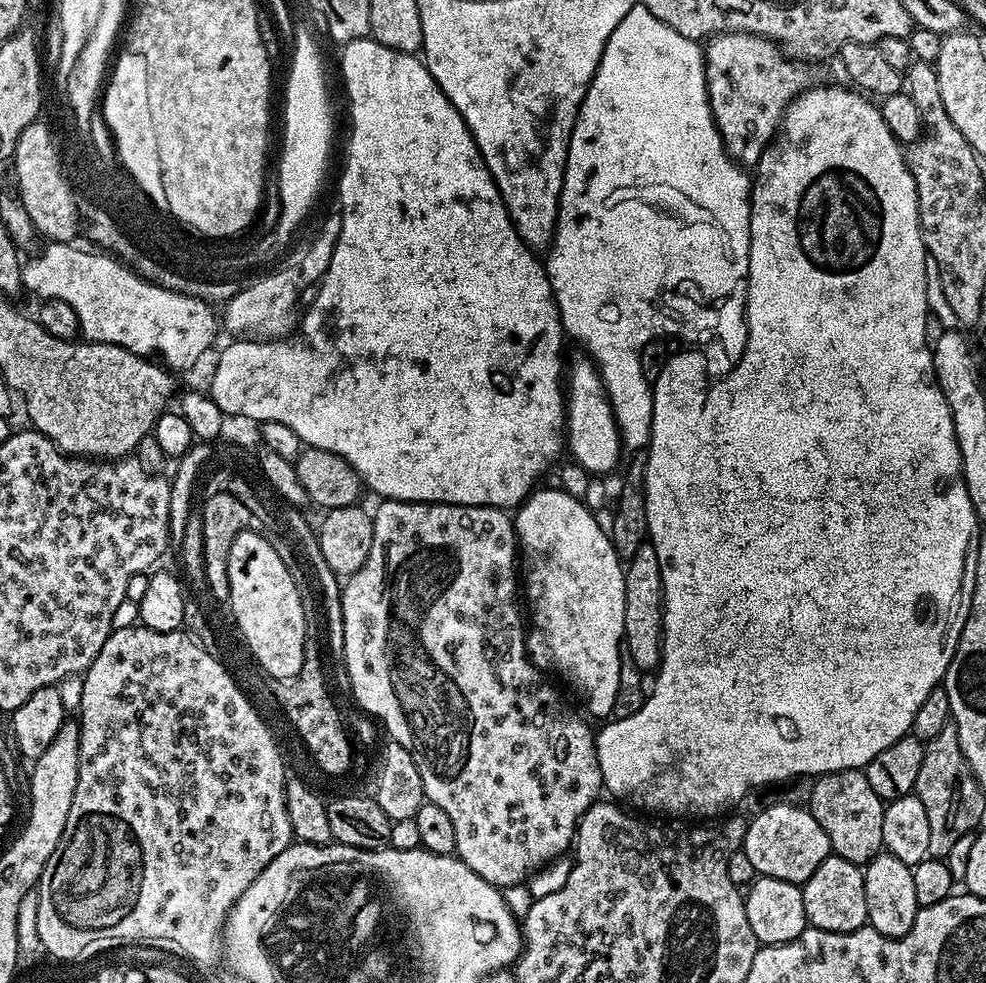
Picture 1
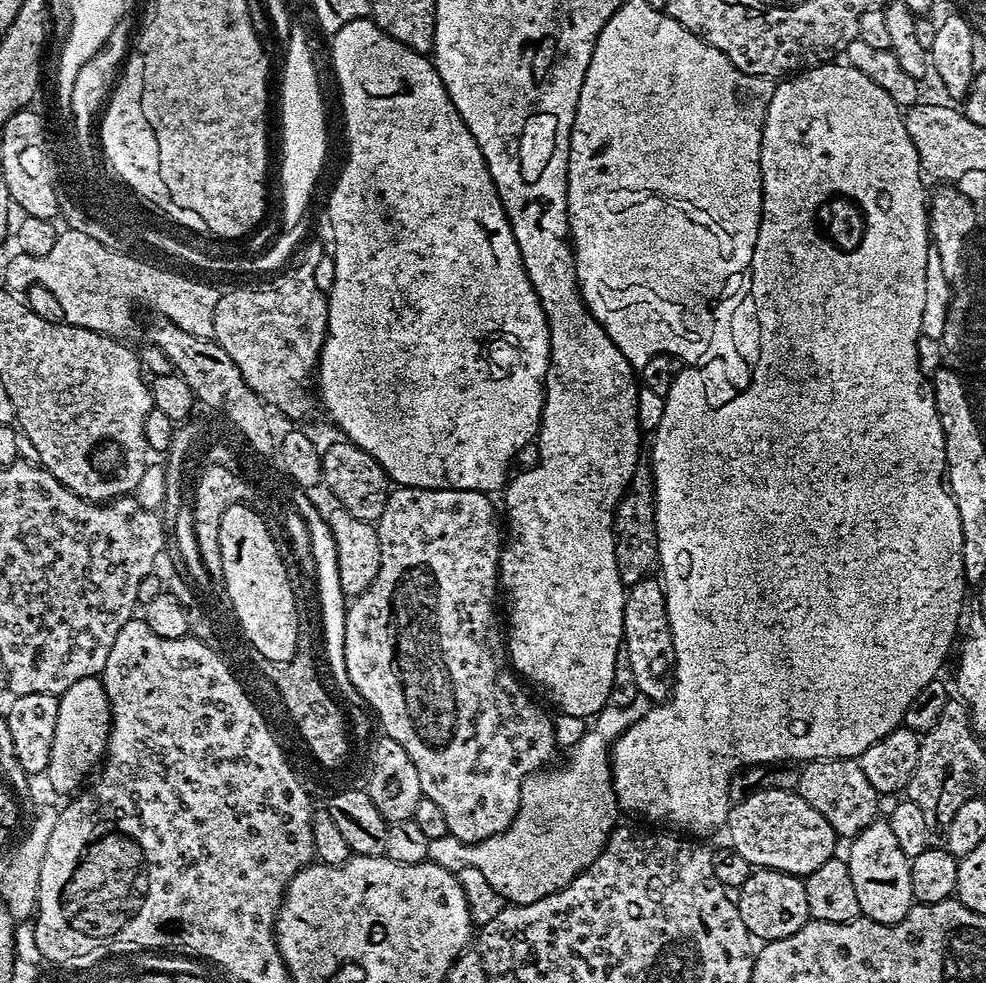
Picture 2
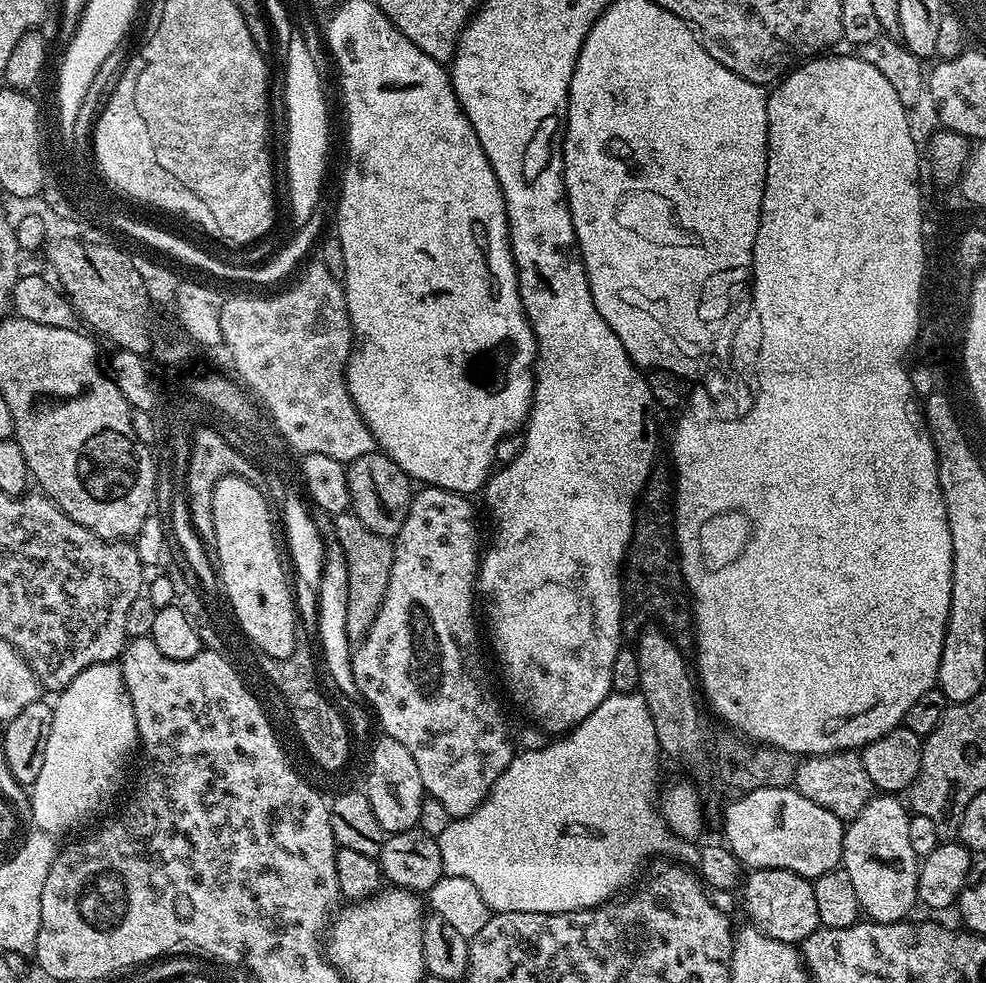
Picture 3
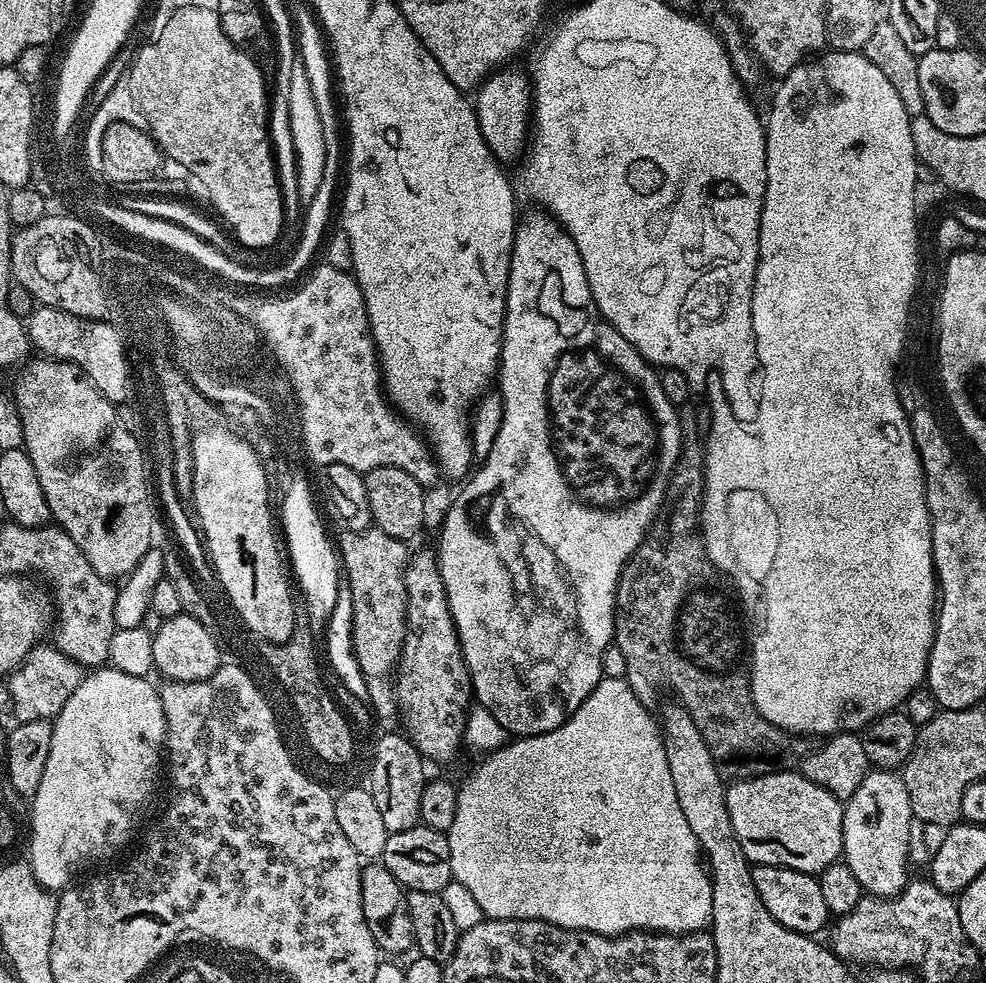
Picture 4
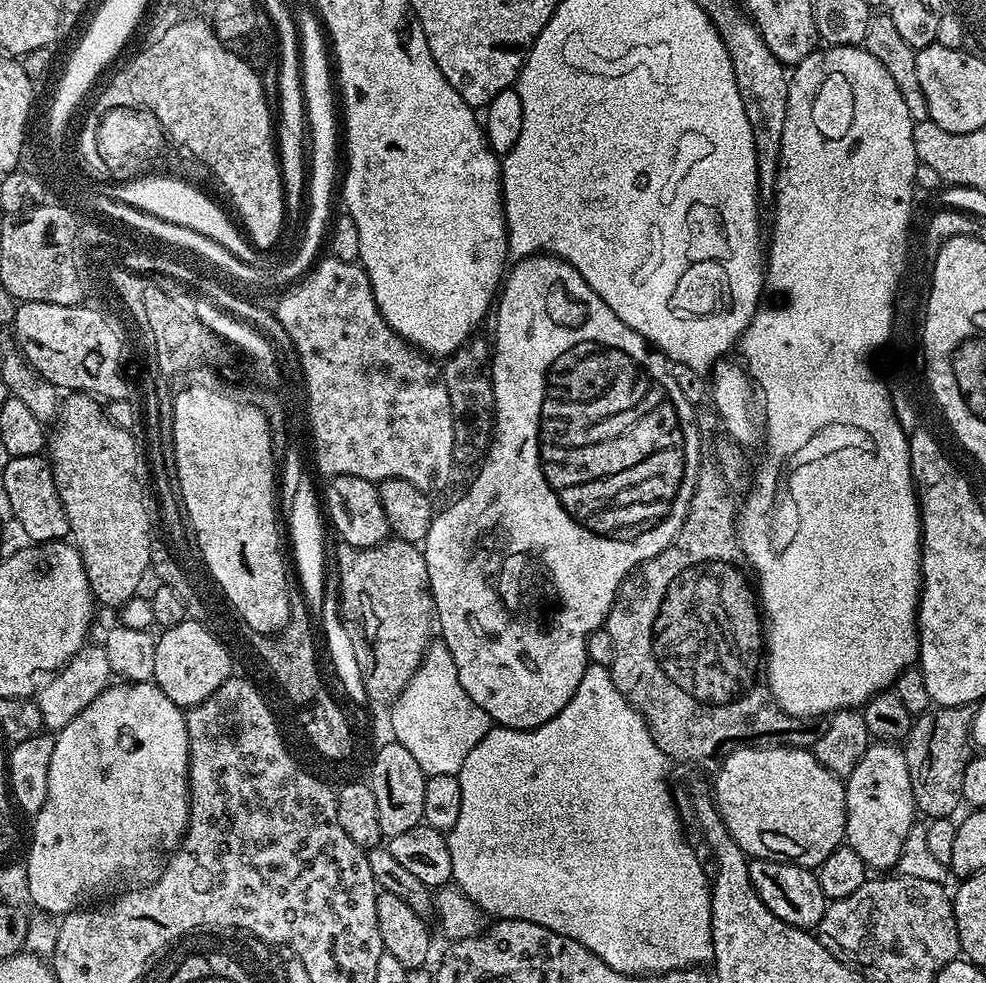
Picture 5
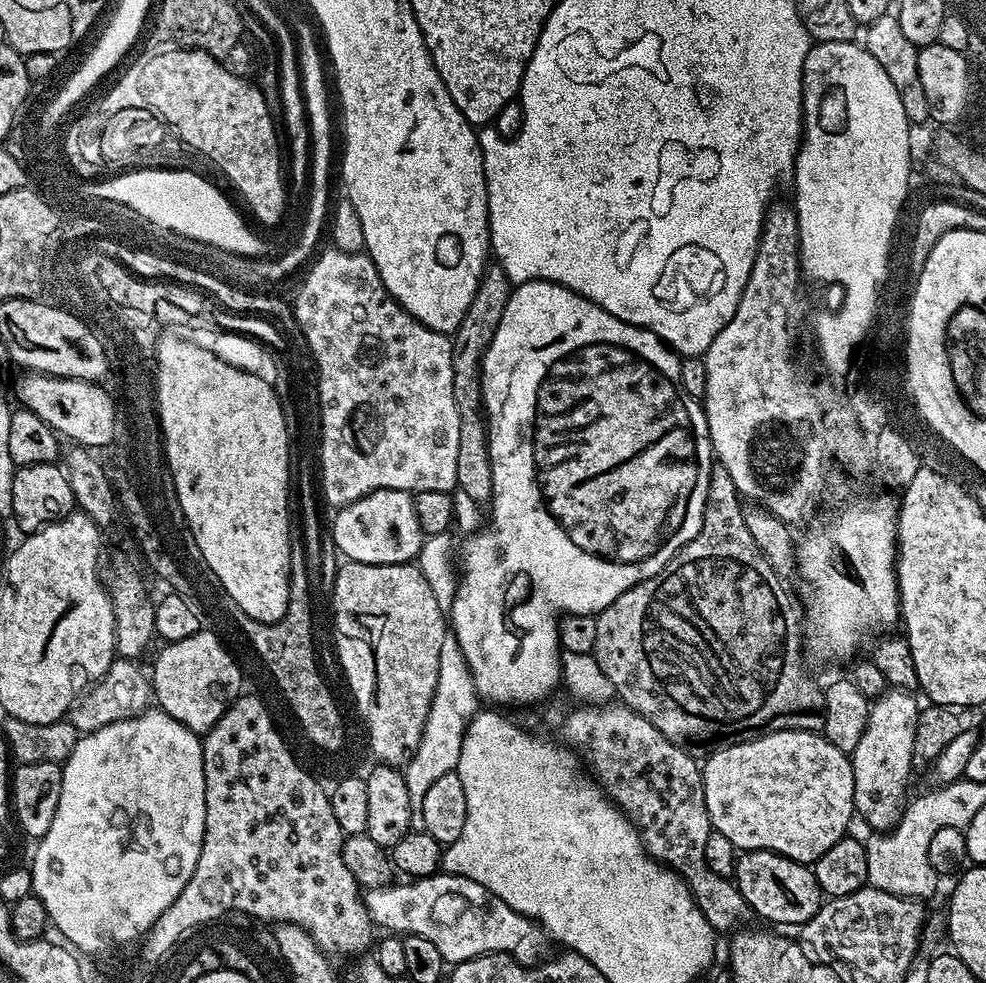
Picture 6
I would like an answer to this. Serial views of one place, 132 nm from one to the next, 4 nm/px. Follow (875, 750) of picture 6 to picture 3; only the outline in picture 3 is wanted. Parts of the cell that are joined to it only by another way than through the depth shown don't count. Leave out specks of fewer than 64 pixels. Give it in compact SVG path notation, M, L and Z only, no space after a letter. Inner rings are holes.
M876 794L844 829L842 866L854 882L860 911L869 921L878 924L899 924L912 907L917 907L916 883L918 858L910 847L910 815L905 801L892 794Z

